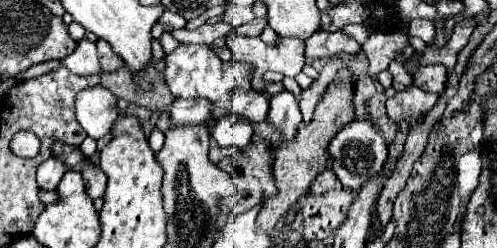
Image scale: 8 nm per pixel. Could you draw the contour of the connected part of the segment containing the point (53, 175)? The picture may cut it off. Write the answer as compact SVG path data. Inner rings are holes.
M50 157L44 163L40 163L36 179L56 179L56 181L60 181L64 171L66 171L66 165L58 157Z

